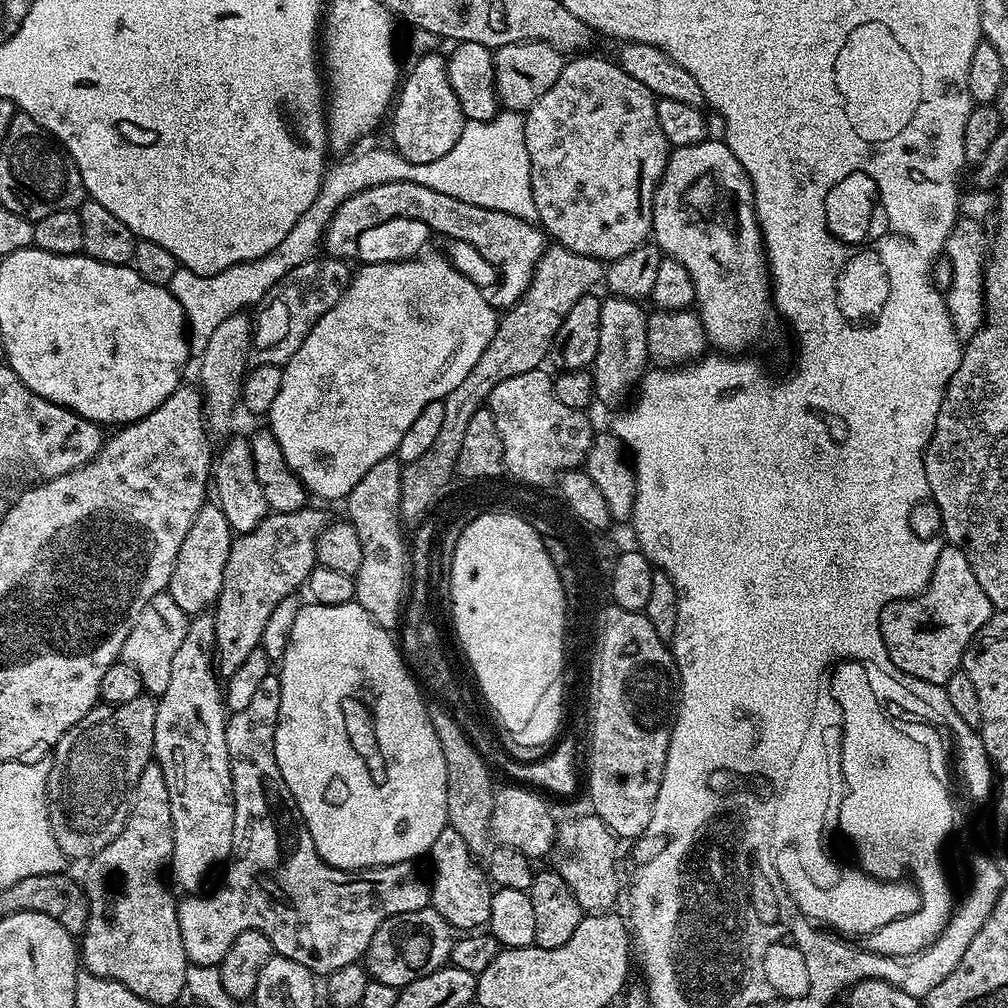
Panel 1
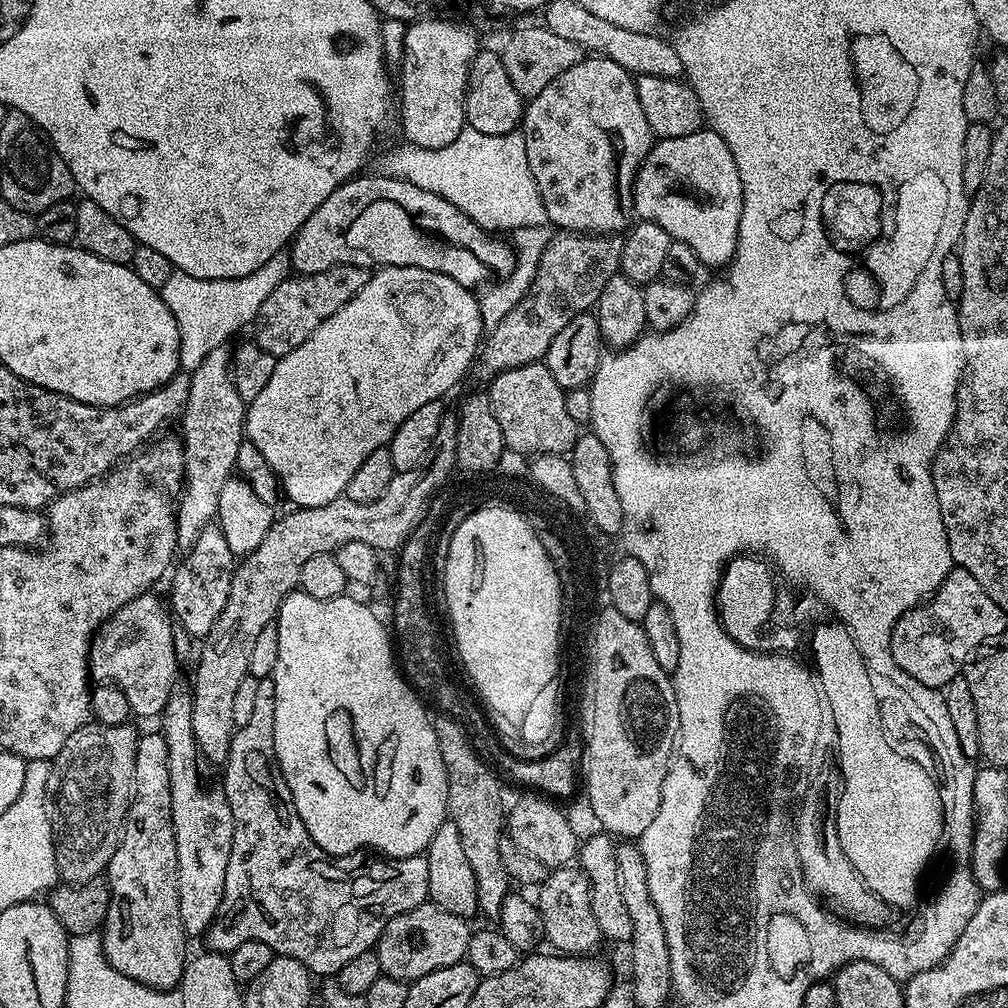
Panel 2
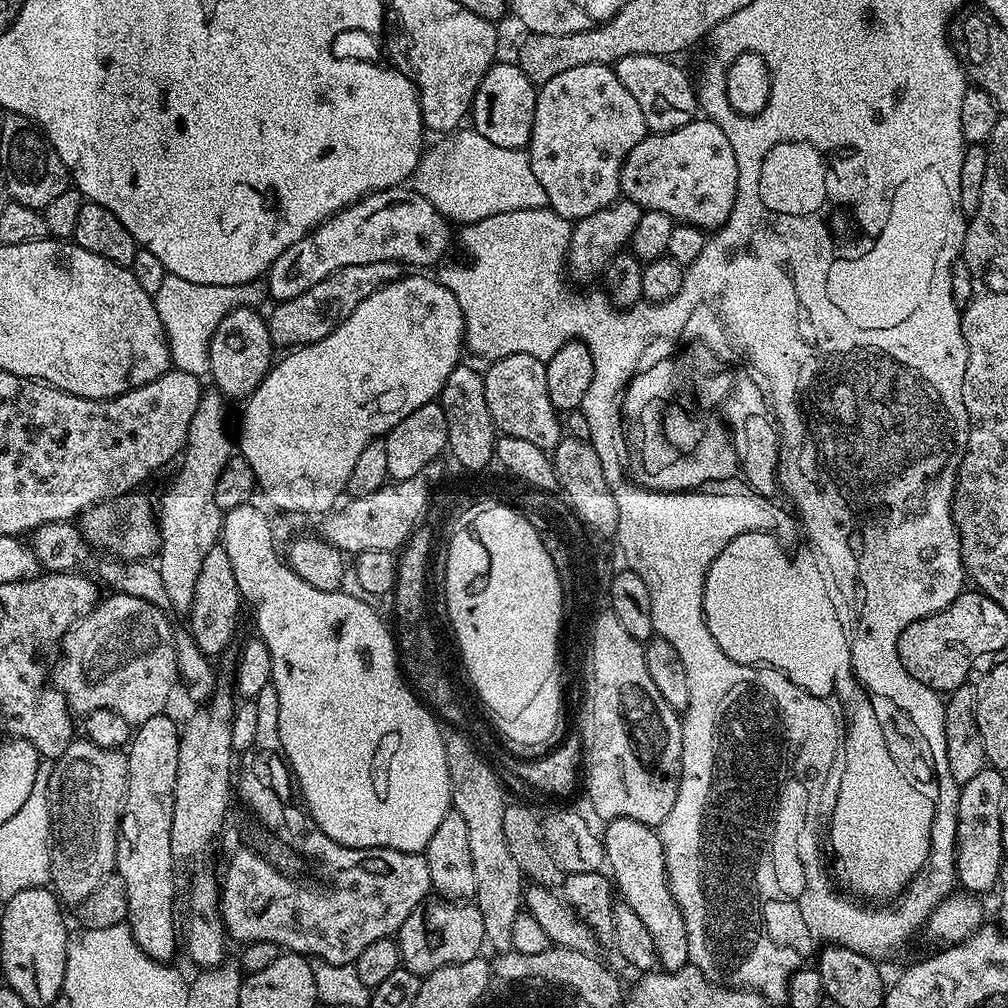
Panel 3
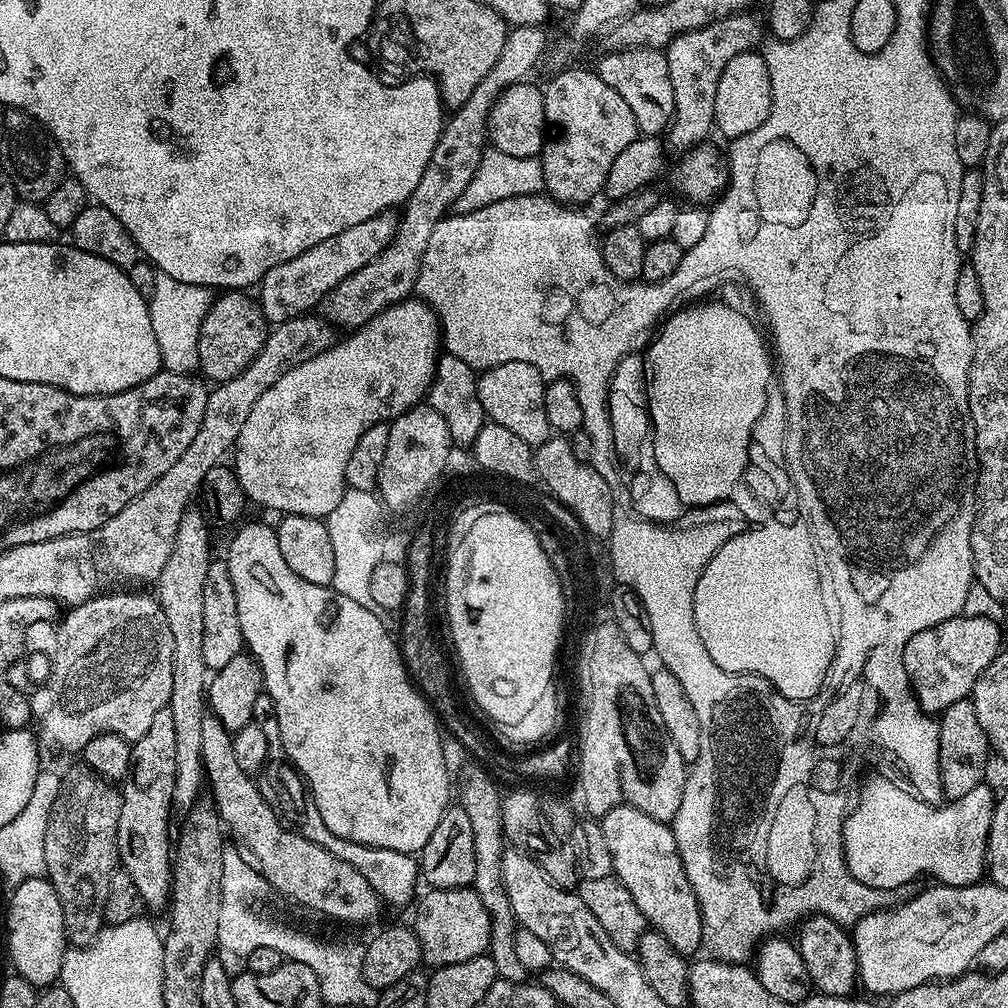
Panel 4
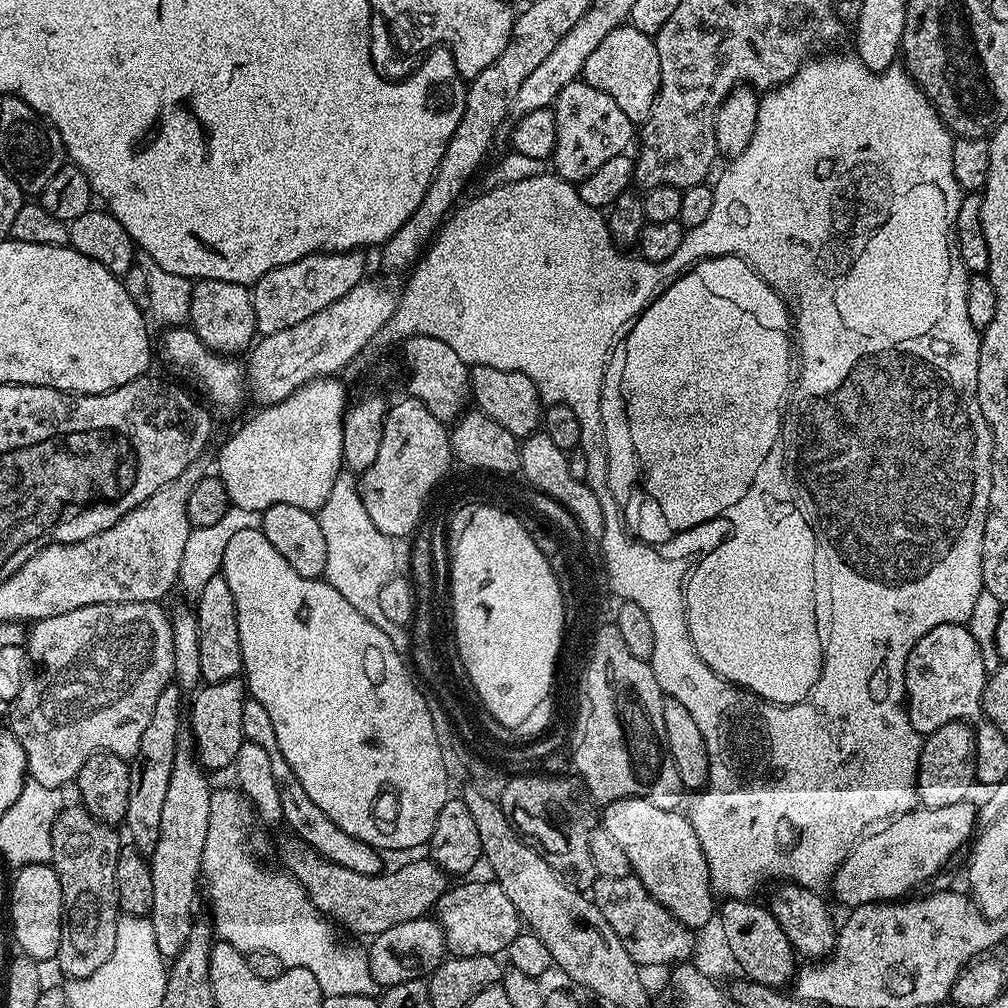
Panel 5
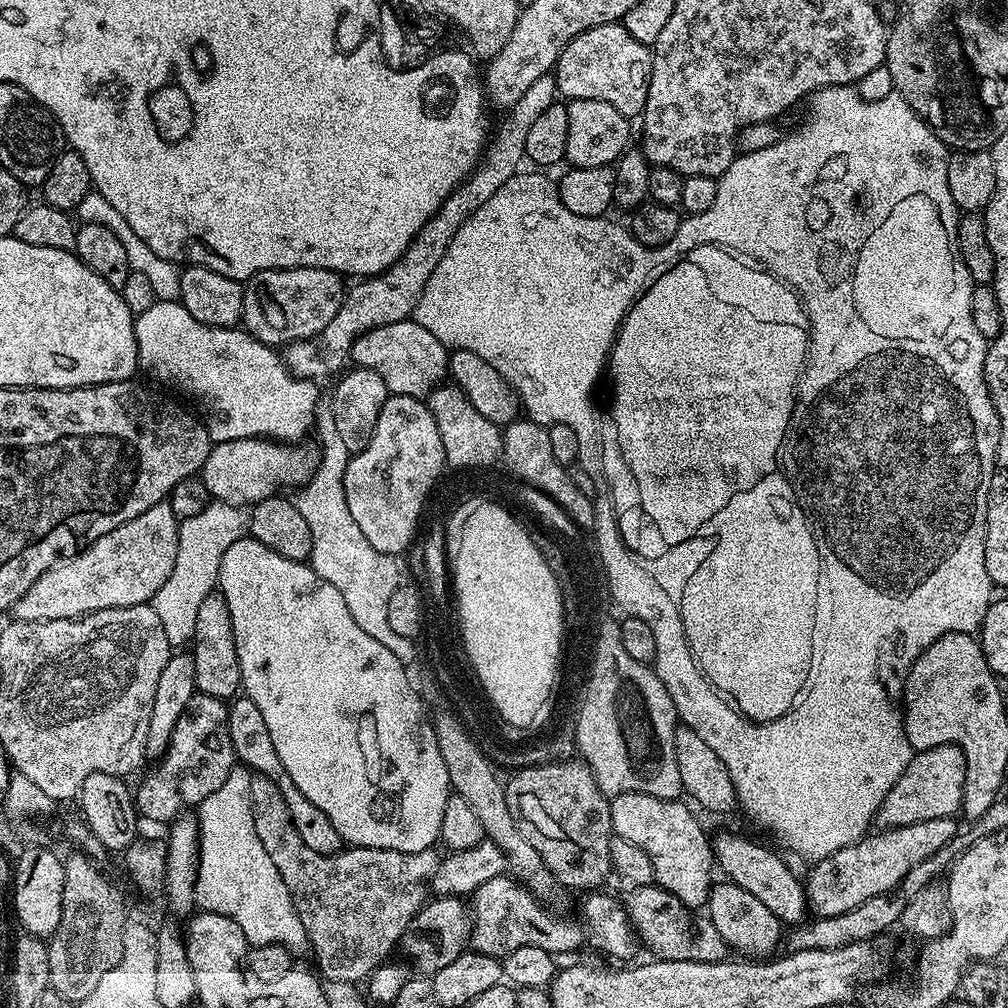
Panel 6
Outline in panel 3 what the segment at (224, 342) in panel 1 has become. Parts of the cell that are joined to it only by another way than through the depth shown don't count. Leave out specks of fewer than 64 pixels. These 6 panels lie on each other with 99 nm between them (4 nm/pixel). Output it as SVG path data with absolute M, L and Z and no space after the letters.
M216 390L205 391L201 395L198 410L190 422L188 443L184 445L176 481L164 496L164 509L158 512L158 567L166 595L170 597L173 609L181 614L191 609L198 570L202 570L206 554L217 547L222 536L222 509L216 501L216 483L234 454L233 437L232 440L228 437L228 428L224 425L224 404L225 397Z

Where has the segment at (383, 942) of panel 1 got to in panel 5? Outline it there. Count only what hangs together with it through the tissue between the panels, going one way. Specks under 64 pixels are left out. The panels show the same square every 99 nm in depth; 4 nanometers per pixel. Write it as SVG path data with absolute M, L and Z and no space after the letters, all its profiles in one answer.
M487 879L453 883L440 895L434 919L444 931L444 946L452 956L499 957L507 953L510 942L520 936L522 921L514 902L506 898L506 890L502 890L495 879Z

